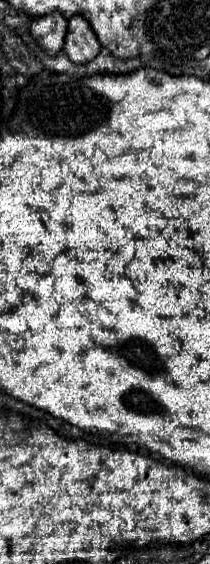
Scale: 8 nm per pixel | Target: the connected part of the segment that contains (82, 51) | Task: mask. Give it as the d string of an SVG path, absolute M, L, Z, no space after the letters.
M73 16L69 20L69 30L65 38L65 48L71 62L85 64L95 60L95 56L101 52L101 44L89 26L89 22L83 16Z

